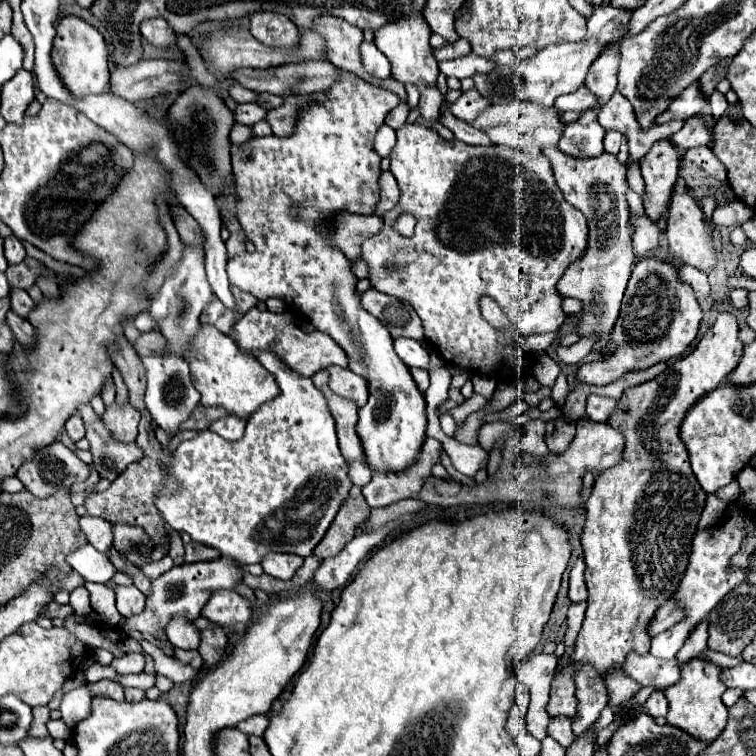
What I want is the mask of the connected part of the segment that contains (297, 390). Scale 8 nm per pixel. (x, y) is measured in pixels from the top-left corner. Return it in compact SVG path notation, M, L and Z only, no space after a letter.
M259 349L253 357L275 375L281 395L259 407L259 411L247 419L245 435L239 441L225 441L209 429L189 441L183 441L171 459L171 475L177 489L155 499L155 507L171 529L177 533L183 531L193 541L217 549L239 567L261 563L263 555L271 551L301 557L311 555L351 489L345 459L337 445L335 421L327 409L323 393L315 389L311 379L291 371L273 351Z

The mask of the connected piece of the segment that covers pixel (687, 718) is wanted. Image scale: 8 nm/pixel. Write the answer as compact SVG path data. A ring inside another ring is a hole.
M703 655L689 659L687 663L681 663L681 679L679 683L665 689L665 697L669 701L669 713L667 723L675 725L693 737L711 743L721 729L727 723L727 707L721 701L721 695L725 693L725 685L719 679L719 671L723 671L719 665L707 661Z

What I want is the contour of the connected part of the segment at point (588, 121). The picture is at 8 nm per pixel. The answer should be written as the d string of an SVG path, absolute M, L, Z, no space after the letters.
M595 107L591 111L583 111L577 121L569 123L563 129L559 149L565 153L571 153L571 155L581 155L581 157L601 155L605 129L597 121L599 111L601 111L601 107Z

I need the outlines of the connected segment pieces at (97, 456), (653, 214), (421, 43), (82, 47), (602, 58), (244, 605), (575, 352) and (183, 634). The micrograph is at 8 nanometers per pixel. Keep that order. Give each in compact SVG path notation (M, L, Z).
M79 405L77 413L81 415L87 429L87 439L93 453L93 467L101 477L113 481L115 475L119 475L127 465L143 459L143 449L137 443L119 443L113 439L111 431L107 431L103 419L97 417L91 405Z
M669 139L653 143L649 153L641 159L641 175L647 185L645 215L651 221L659 221L673 193L673 185L679 171L679 151L671 147Z
M417 15L395 21L391 25L381 27L379 31L375 31L375 45L383 51L383 55L389 59L391 63L391 77L399 83L411 83L411 85L435 85L437 83L437 61L433 57L433 49L429 45L429 37L431 37L431 29L427 27L425 19Z
M63 17L57 25L57 35L53 39L53 65L59 71L65 87L75 95L103 93L111 81L109 73L109 49L103 35L79 17Z
M619 37L617 41L611 41L605 45L603 53L591 63L587 79L585 79L585 87L595 93L595 97L599 99L601 105L605 105L615 89L617 89L617 69L619 69L619 43L623 37Z
M219 589L209 597L201 615L221 627L247 625L251 621L251 601L235 589Z
M592 336L581 338L573 345L557 347L557 354L560 361L565 362L565 364L574 365L586 357L594 346L604 347L605 341Z
M175 617L167 625L167 639L179 649L195 649L199 645L199 631L193 627L193 623Z

